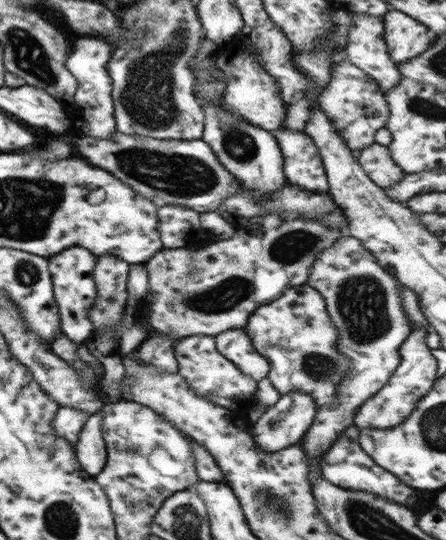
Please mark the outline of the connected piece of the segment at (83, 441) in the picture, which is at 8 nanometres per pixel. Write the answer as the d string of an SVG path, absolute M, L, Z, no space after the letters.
M100 413L90 415L74 447L79 463L91 476L96 476L104 468L107 459L101 424L102 415Z

